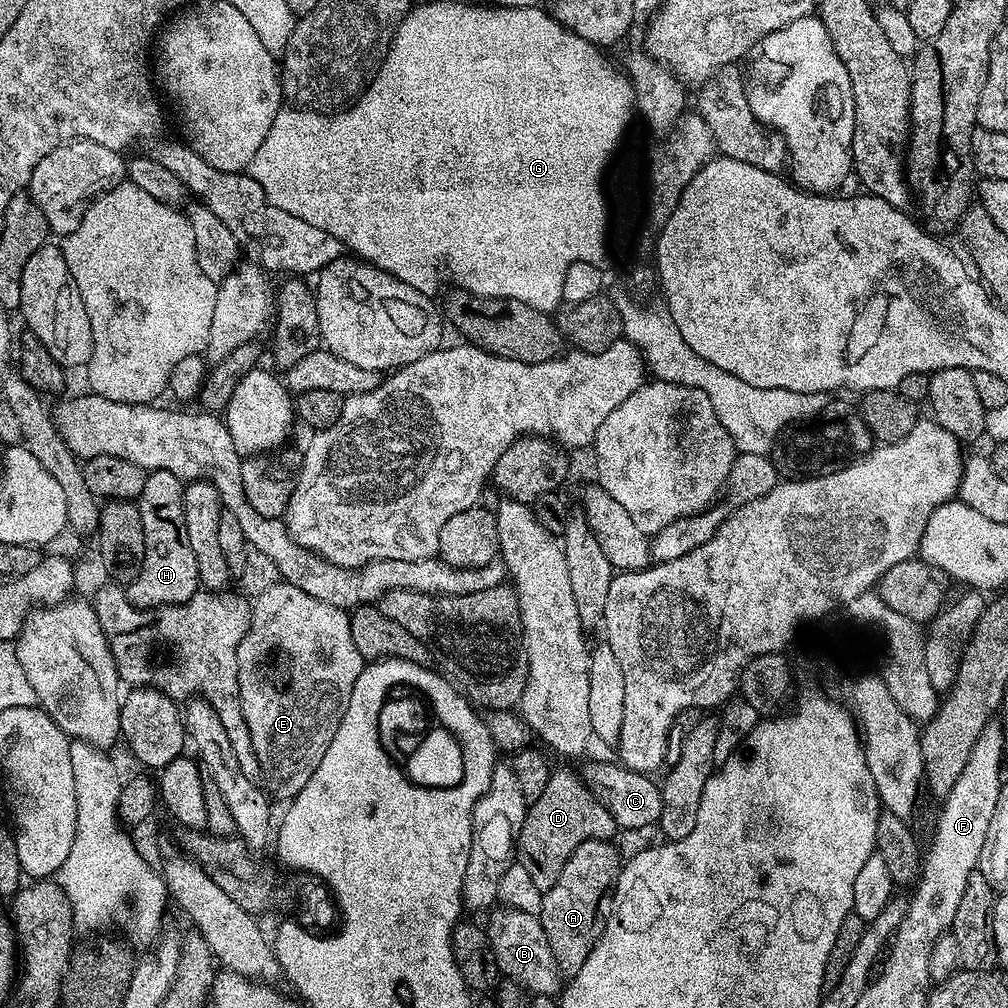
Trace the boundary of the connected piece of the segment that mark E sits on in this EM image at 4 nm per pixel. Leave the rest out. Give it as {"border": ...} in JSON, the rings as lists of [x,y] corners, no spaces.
{"border":[[[279,582],[266,590],[261,596],[251,601],[252,617],[246,638],[238,646],[238,686],[240,687],[240,705],[246,726],[250,730],[250,742],[254,742],[254,754],[260,763],[260,776],[265,789],[273,797],[283,802],[291,802],[296,795],[310,782],[314,770],[318,770],[318,762],[326,758],[326,750],[330,750],[330,742],[334,742],[334,734],[338,734],[338,726],[346,714],[346,706],[350,706],[350,694],[354,690],[354,682],[358,682],[358,674],[366,666],[362,654],[358,654],[358,646],[354,646],[352,627],[348,621],[349,613],[338,606],[330,606],[330,602],[322,602],[318,598],[310,598],[306,590],[298,590],[298,586]]]}

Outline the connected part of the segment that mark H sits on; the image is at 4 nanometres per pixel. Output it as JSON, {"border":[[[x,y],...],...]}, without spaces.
{"border":[[[152,470],[148,472],[146,486],[142,486],[138,503],[146,554],[142,558],[142,570],[126,588],[129,602],[139,608],[174,606],[194,598],[194,594],[201,591],[198,561],[194,558],[190,537],[186,535],[184,485],[185,481],[166,470]]]}

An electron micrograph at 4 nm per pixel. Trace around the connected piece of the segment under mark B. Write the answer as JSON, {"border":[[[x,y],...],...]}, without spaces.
{"border":[[[503,906],[497,907],[492,914],[488,924],[486,923],[486,931],[499,971],[510,980],[523,985],[525,991],[532,996],[555,997],[562,988],[562,973],[556,967],[550,942],[546,942],[546,930],[542,930],[539,916]]]}

